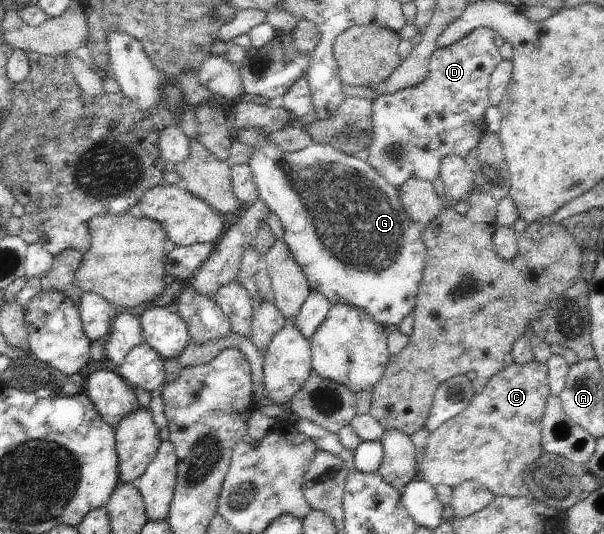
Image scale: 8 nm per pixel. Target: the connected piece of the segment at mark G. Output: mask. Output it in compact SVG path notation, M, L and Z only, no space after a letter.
M243 128L243 130L236 130L233 133L236 134L234 138L238 142L249 144L249 146L255 148L255 152L251 154L251 158L246 163L251 166L253 180L255 180L255 186L258 190L258 198L261 198L269 206L269 209L279 217L284 228L283 240L286 241L291 256L297 261L297 264L303 270L303 274L307 277L310 292L323 294L327 298L327 302L332 305L346 304L355 308L363 308L363 312L367 312L371 316L371 320L375 320L383 326L399 324L405 316L413 312L425 270L427 249L422 239L423 226L413 222L405 212L405 206L401 204L401 198L399 198L399 192L397 192L398 187L393 186L384 176L381 176L367 161L353 155L347 155L338 150L337 147L328 144L313 142L298 151L285 152L279 150L279 146L274 142L267 142L269 133L259 130L259 128Z

